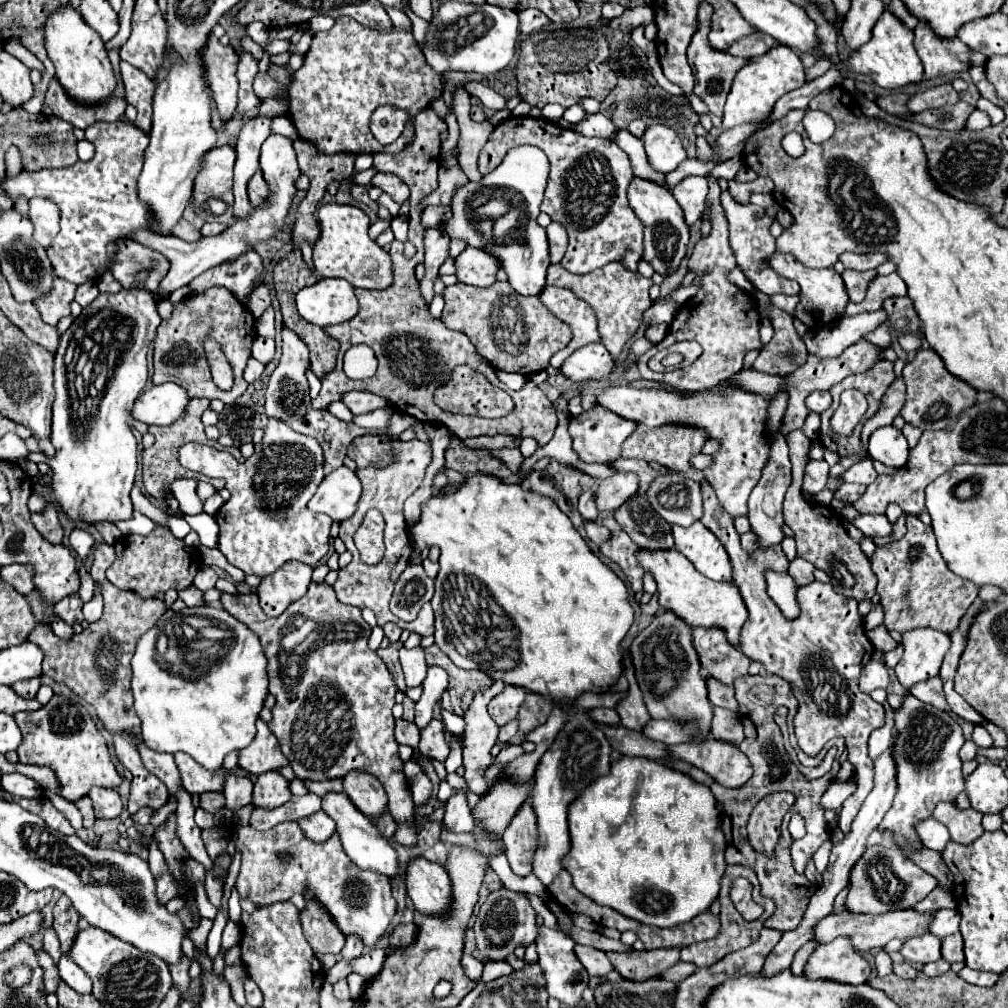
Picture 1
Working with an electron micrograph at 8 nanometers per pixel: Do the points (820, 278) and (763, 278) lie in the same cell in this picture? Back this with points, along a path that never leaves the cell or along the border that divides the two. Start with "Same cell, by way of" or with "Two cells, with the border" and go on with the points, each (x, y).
Two cells, with the border (777, 251), (773, 255), (769, 255), (765, 265), (770, 270), (781, 275), (781, 277), (797, 282), (800, 287), (799, 295)

